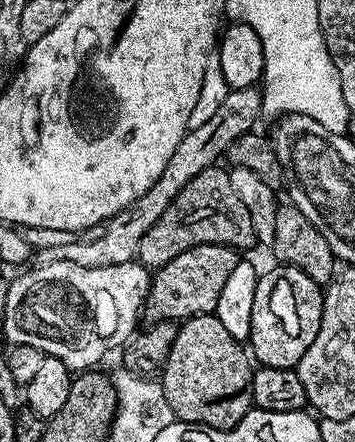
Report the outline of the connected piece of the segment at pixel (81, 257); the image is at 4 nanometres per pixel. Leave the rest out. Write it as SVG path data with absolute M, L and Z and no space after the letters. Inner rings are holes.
M256 86L244 87L243 89L231 89L227 97L223 97L223 105L215 109L210 119L203 121L199 129L185 132L183 141L179 141L175 153L171 153L171 161L167 161L167 169L157 179L153 179L146 191L141 196L131 201L127 209L117 211L115 217L111 217L108 223L104 224L102 233L95 237L95 241L83 241L75 245L63 245L55 249L43 249L35 255L38 264L54 263L55 261L75 261L75 265L87 265L88 267L102 267L103 265L123 265L134 262L137 258L139 241L143 241L143 233L163 217L167 205L171 205L173 198L203 169L214 166L217 159L228 152L231 141L250 134L254 130L253 122L261 115L261 92Z

